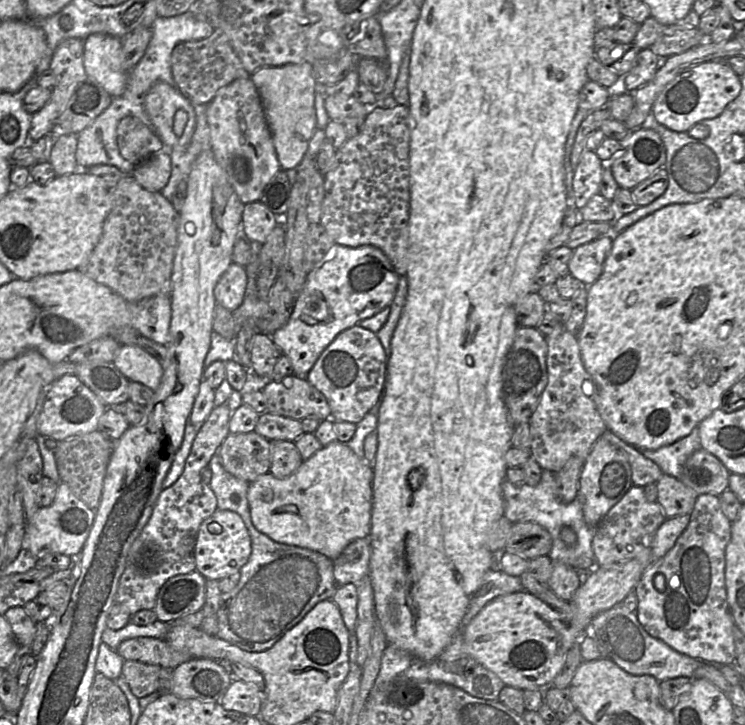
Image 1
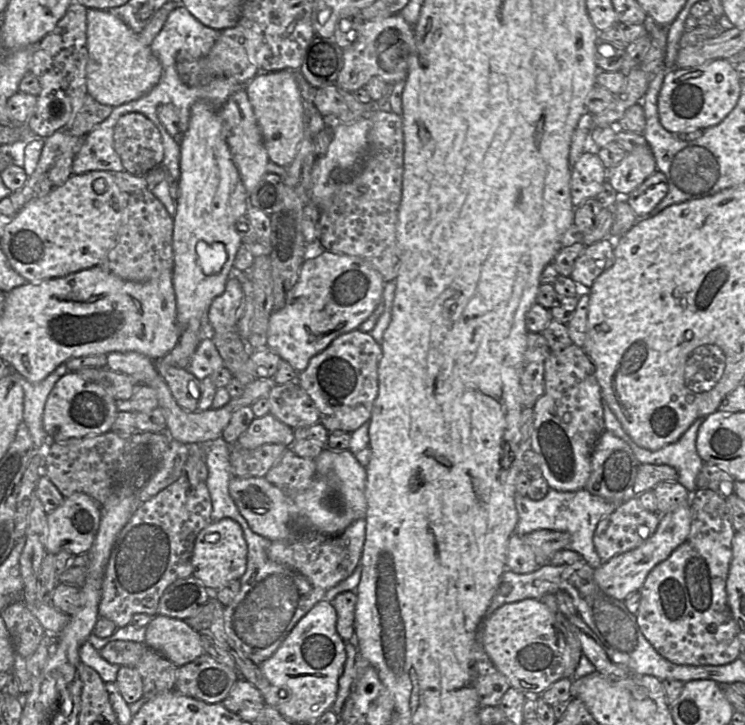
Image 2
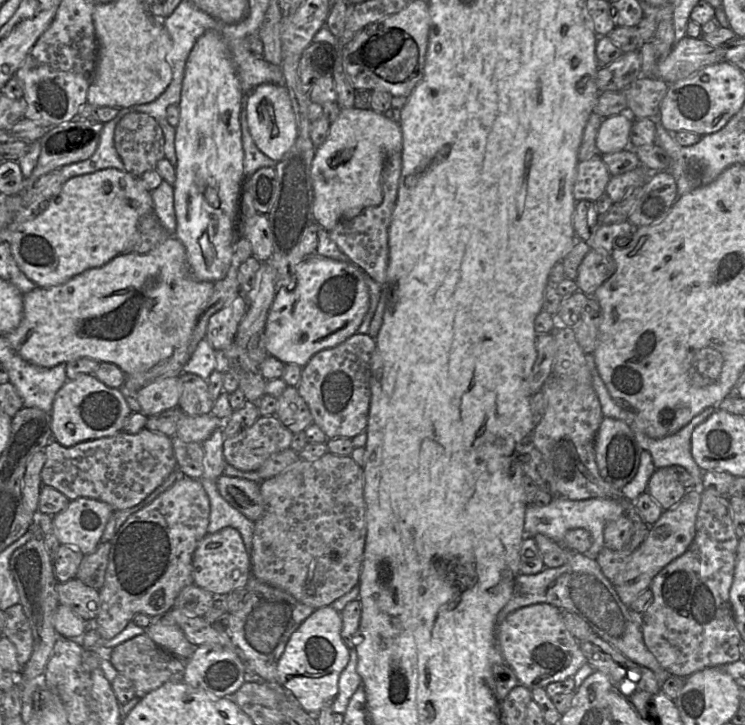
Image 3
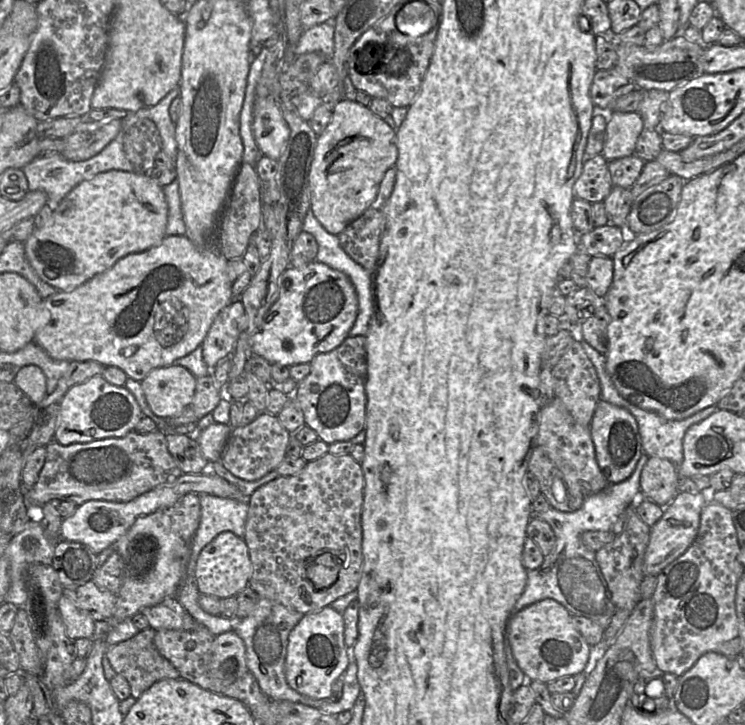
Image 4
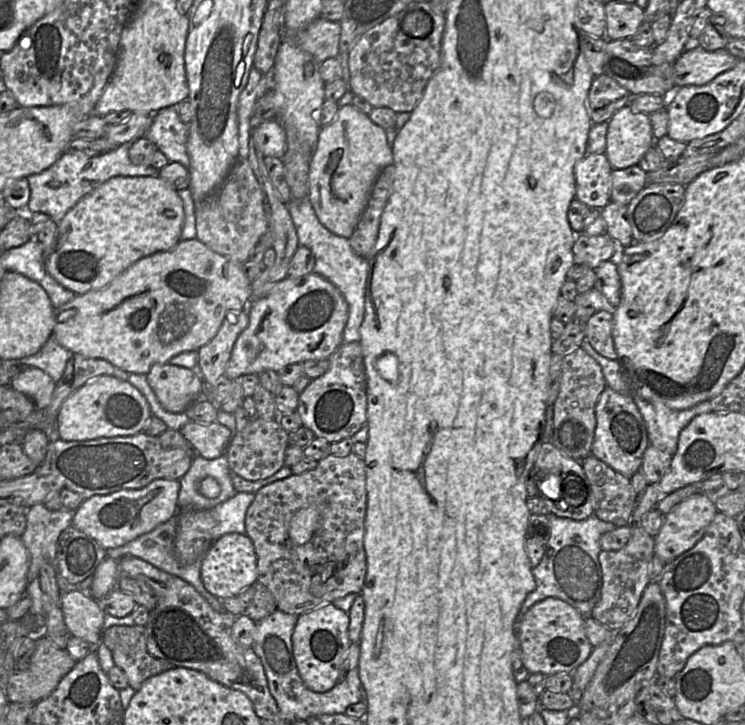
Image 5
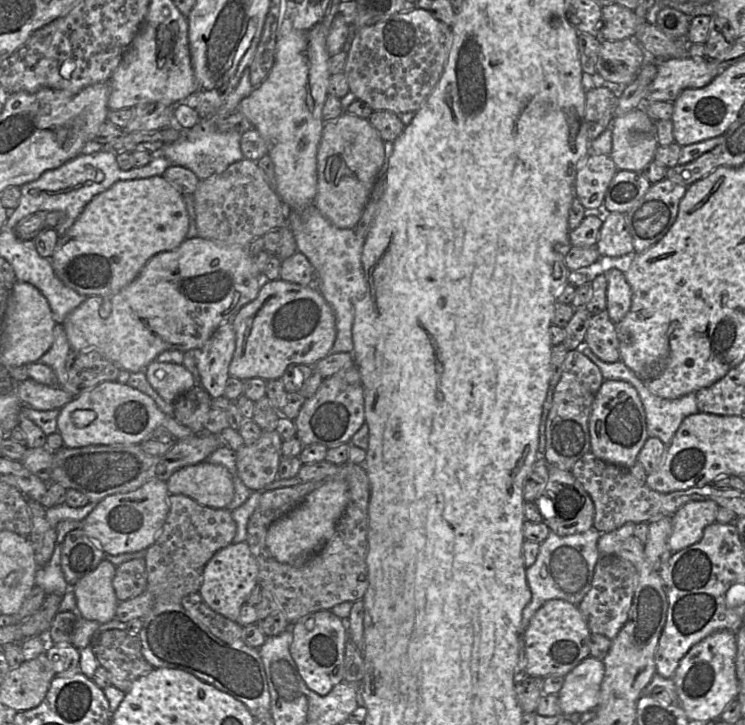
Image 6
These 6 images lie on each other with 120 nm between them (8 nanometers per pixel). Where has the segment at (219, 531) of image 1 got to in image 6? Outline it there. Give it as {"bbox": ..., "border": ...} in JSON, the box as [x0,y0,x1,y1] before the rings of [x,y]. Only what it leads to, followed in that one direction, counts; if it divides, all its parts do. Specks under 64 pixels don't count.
{"bbox":[198,542,258,622],"border":[[[246,542],[234,543],[218,550],[206,564],[198,593],[214,612],[236,622],[241,606],[258,583],[258,564]]]}

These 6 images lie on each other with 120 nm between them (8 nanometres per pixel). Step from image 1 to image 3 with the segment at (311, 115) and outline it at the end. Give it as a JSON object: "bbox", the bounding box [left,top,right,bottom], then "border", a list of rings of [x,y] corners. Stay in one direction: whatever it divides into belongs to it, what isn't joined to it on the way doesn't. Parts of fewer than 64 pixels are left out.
{"bbox":[246,83,298,162],"border":[[[263,83],[246,94],[247,124],[253,141],[263,154],[279,162],[294,145],[298,128],[285,85]]]}

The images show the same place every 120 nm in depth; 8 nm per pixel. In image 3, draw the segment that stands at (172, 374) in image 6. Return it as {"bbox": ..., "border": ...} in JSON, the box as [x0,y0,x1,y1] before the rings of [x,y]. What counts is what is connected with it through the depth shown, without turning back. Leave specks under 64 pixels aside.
{"bbox":[137,376,180,417],"border":[[[179,376],[148,383],[137,391],[140,413],[149,417],[178,407],[180,393]]]}

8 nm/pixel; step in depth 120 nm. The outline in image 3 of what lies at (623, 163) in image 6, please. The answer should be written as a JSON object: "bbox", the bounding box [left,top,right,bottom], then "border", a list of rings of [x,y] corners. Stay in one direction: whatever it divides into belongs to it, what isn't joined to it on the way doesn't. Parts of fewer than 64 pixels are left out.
{"bbox":[596,113,633,155],"border":[[[629,113],[603,118],[596,136],[597,153],[603,155],[631,148],[632,122],[633,117]]]}

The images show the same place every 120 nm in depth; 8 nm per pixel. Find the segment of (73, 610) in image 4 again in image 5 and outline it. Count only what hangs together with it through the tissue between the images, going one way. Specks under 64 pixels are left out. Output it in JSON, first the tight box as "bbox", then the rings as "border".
{"bbox":[61,593,104,647],"border":[[[61,593],[61,609],[69,634],[81,638],[91,647],[101,643],[104,611],[87,593]]]}

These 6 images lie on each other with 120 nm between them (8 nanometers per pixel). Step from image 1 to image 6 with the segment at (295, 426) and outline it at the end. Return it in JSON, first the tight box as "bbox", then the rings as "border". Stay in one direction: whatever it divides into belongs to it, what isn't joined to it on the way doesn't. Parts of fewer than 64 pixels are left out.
{"bbox":[236,431,283,491],"border":[[[264,431],[253,444],[244,444],[236,452],[239,478],[251,491],[257,491],[277,479],[283,440],[275,431]]]}

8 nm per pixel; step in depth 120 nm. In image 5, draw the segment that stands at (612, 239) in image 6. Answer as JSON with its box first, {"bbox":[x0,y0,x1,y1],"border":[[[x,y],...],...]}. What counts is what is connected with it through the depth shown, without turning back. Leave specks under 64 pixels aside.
{"bbox":[601,201,633,251],"border":[[[610,201],[601,209],[601,214],[606,221],[605,233],[618,244],[619,251],[633,243],[627,206]]]}

